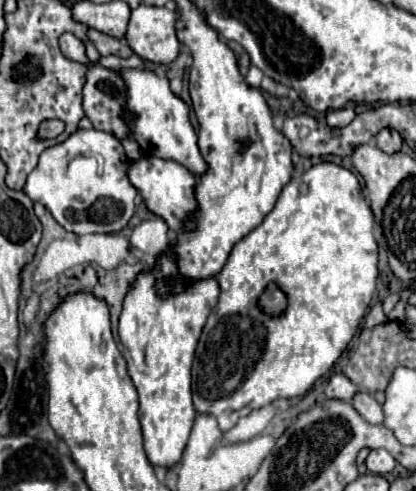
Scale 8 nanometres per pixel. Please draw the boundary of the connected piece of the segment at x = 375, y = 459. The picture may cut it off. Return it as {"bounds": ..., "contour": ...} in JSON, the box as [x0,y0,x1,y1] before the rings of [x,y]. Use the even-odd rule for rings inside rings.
{"bounds":[365,449,395,475],"contour":[[[373,449],[373,451],[369,453],[365,465],[367,465],[367,469],[369,469],[371,473],[389,475],[389,473],[393,471],[393,467],[395,467],[395,459],[393,459],[393,455],[391,455],[389,451],[385,451],[385,449]]]}

